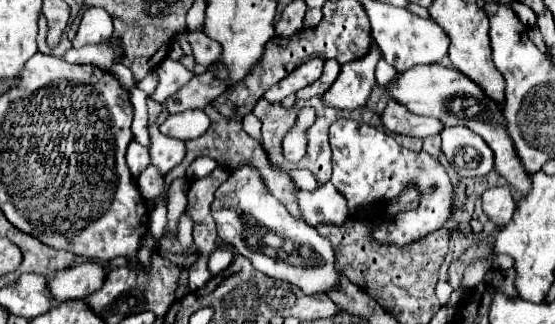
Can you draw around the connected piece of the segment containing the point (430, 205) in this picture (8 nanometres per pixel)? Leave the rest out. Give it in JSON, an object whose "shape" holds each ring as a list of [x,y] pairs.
{"shape":[[[351,118],[337,120],[329,128],[329,142],[333,150],[331,184],[337,188],[337,192],[341,192],[347,198],[351,216],[357,214],[357,210],[369,210],[377,202],[393,202],[393,198],[399,198],[399,192],[407,190],[409,186],[413,186],[419,192],[419,206],[415,210],[399,212],[393,218],[371,222],[371,234],[377,242],[401,248],[445,226],[453,212],[455,190],[439,158],[433,158],[425,150],[407,150],[383,130],[377,130],[361,120]]]}

